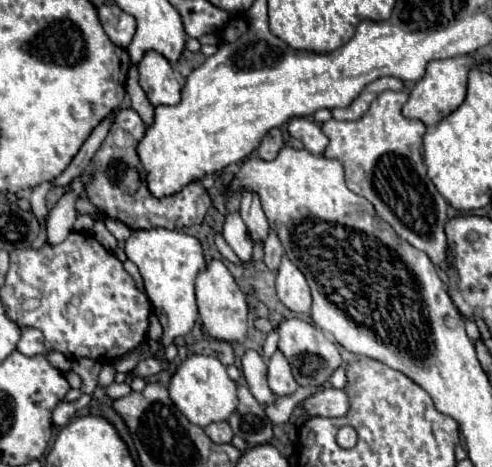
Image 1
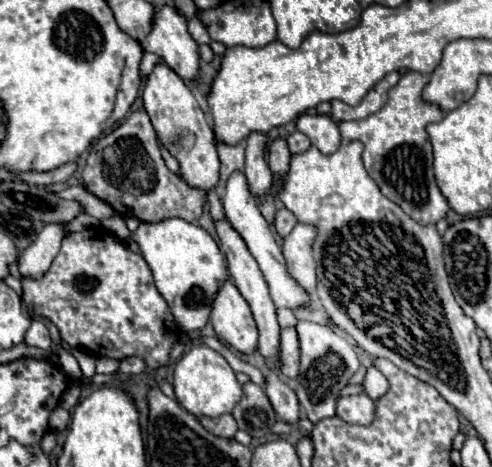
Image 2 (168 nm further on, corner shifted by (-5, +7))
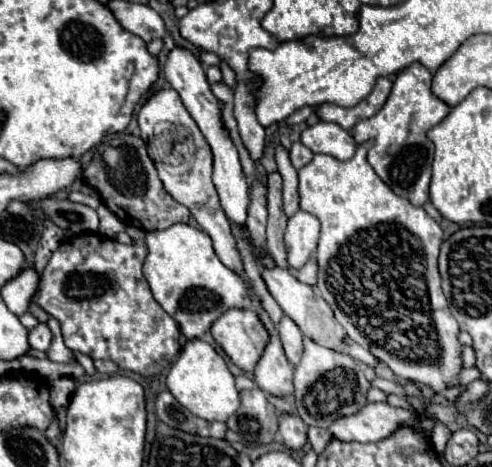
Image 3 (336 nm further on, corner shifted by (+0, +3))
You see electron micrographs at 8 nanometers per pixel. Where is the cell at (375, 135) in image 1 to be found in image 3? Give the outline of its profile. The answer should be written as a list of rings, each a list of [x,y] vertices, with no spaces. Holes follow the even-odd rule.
[[[411,64],[409,68],[401,70],[393,82],[385,106],[375,116],[357,122],[357,126],[351,130],[359,144],[365,140],[375,140],[375,146],[367,154],[369,164],[395,194],[407,198],[415,206],[423,206],[429,200],[433,144],[427,138],[427,130],[439,124],[451,112],[451,106],[431,92],[431,80],[433,74],[423,68],[423,64]]]

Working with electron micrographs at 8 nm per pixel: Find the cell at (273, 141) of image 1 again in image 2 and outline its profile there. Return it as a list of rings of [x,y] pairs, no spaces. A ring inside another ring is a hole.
[[[284,138],[272,140],[268,148],[268,166],[274,172],[274,176],[282,176],[288,170],[288,162],[290,162],[290,150],[286,140]]]

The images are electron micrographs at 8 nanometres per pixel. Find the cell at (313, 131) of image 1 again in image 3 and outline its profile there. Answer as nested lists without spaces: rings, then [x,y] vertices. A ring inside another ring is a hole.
[[[317,122],[309,126],[301,134],[301,142],[315,154],[329,154],[339,160],[349,160],[359,146],[353,136],[335,122]]]

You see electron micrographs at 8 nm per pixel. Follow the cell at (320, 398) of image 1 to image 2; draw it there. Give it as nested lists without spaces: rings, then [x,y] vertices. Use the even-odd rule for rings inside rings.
[[[366,394],[340,398],[336,404],[336,414],[350,424],[364,424],[366,426],[374,418],[374,400]]]

